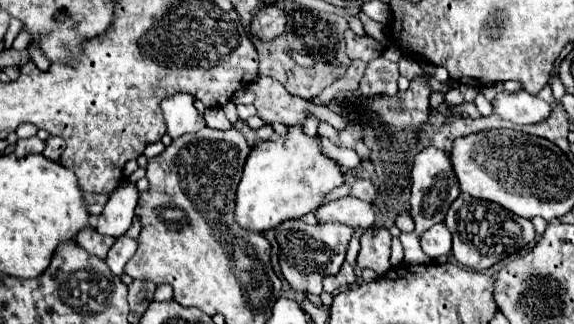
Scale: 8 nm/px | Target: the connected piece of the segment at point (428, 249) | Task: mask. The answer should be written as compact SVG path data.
M443 223L427 229L421 235L421 249L431 259L435 259L439 255L449 255L451 253L451 233L449 233L449 229L445 229Z

